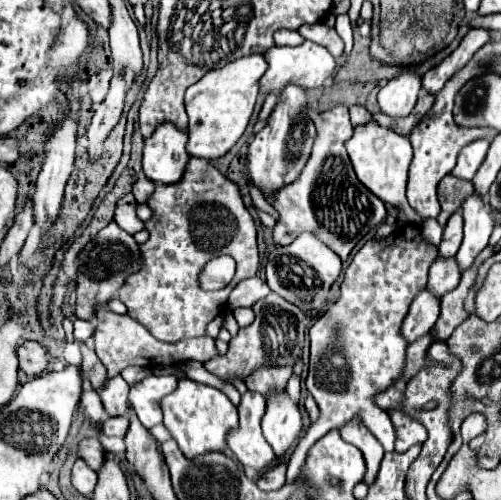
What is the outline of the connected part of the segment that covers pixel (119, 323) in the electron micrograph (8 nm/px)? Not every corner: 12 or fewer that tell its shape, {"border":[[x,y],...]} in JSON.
{"border":[[98,310],[96,354],[126,366],[206,362],[212,338],[156,340],[134,318]]}

